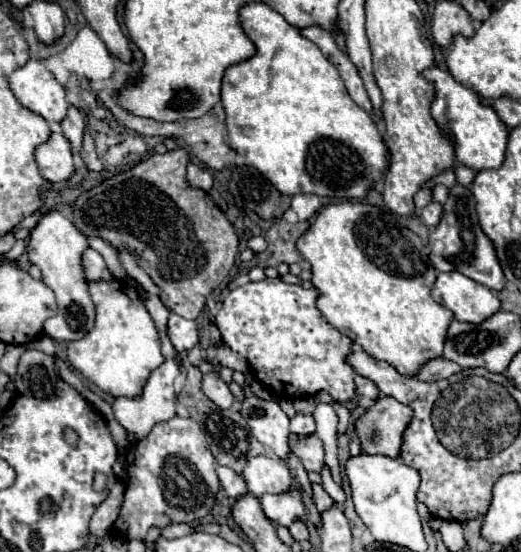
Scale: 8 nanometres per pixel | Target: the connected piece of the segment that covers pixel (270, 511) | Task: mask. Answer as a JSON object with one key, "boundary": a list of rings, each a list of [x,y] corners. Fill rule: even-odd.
{"boundary":[[[293,485],[287,493],[265,493],[261,497],[261,507],[277,525],[291,525],[293,521],[303,519],[307,513],[299,485]]]}

